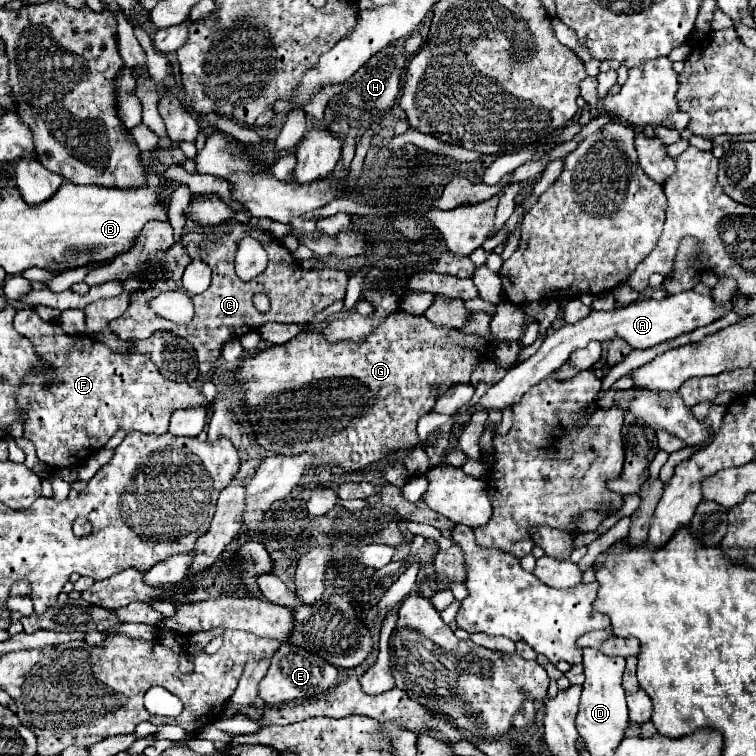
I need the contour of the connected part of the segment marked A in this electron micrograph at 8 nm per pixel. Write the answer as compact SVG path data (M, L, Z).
M694 291L670 295L660 301L646 299L646 301L626 305L626 307L616 307L614 311L592 311L588 317L584 317L582 321L578 321L574 325L564 325L560 329L548 331L540 349L526 361L508 369L504 379L500 379L494 385L488 385L486 393L478 399L478 403L468 407L468 415L474 415L478 411L504 411L504 409L512 407L516 401L520 401L520 397L528 389L532 389L542 379L546 379L552 371L556 371L560 365L564 365L564 361L570 357L572 349L586 347L588 341L610 341L614 337L622 337L632 349L650 349L666 339L672 339L682 333L690 333L698 327L704 327L704 325L716 321L718 317L722 317L724 313L726 311L720 309L712 301L712 297L704 297Z

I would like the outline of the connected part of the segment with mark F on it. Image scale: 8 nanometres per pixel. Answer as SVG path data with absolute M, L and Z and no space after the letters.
M32 307L18 309L14 317L14 329L34 343L36 353L44 355L44 359L56 369L56 379L60 379L56 383L48 383L42 377L34 377L30 385L24 385L20 389L20 407L28 411L28 417L24 423L24 437L36 445L38 459L42 463L48 463L50 467L76 465L92 451L102 449L104 443L116 431L142 431L142 433L160 435L168 431L170 415L176 409L188 409L196 405L210 407L210 401L206 401L206 397L198 389L190 387L188 383L174 383L162 377L156 365L148 357L116 355L100 341L94 341L84 335L68 335L54 321L42 321Z

